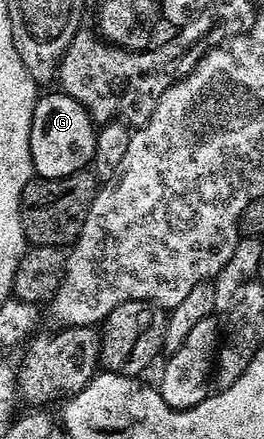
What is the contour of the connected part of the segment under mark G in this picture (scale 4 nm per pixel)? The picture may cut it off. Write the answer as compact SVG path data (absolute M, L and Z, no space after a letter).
M56 91L38 98L33 111L33 123L29 131L29 151L35 173L41 177L57 179L84 172L91 165L95 154L96 122L67 93Z

